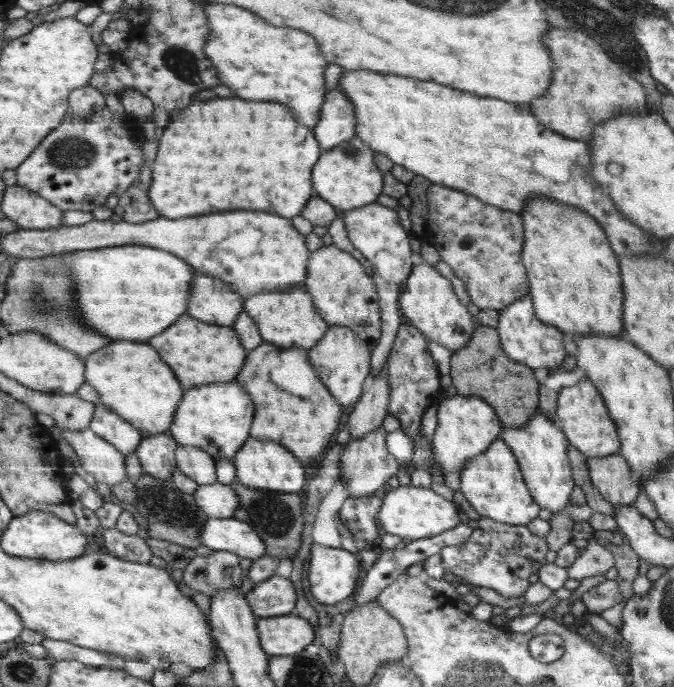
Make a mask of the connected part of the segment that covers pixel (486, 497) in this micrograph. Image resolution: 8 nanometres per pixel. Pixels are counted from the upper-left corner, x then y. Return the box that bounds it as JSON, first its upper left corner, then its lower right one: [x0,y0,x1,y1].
[460,440,538,525]

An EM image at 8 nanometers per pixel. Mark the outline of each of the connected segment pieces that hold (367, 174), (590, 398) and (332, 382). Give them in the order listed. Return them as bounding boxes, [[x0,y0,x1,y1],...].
[[314,137,382,212],[556,377,621,457],[310,325,370,406]]

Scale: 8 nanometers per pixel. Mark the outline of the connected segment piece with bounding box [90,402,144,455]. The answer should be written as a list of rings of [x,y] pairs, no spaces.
[[[100,402],[90,428],[113,442],[124,454],[137,453],[144,436],[142,431],[126,418]]]

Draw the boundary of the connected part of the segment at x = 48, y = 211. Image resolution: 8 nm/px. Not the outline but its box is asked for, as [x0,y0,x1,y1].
[2,186,64,229]

